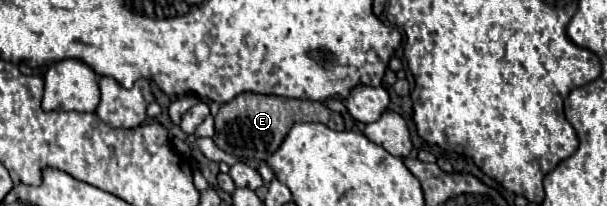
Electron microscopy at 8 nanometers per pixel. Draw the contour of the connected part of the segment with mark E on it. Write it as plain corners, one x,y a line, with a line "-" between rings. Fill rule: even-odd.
242,92
218,110
216,132
212,140
220,150
228,154
234,154
246,160
266,160
270,154
278,150
278,146
282,144
282,140
286,138
286,134
296,122
324,122
332,130
344,130
342,116
326,108
322,102

